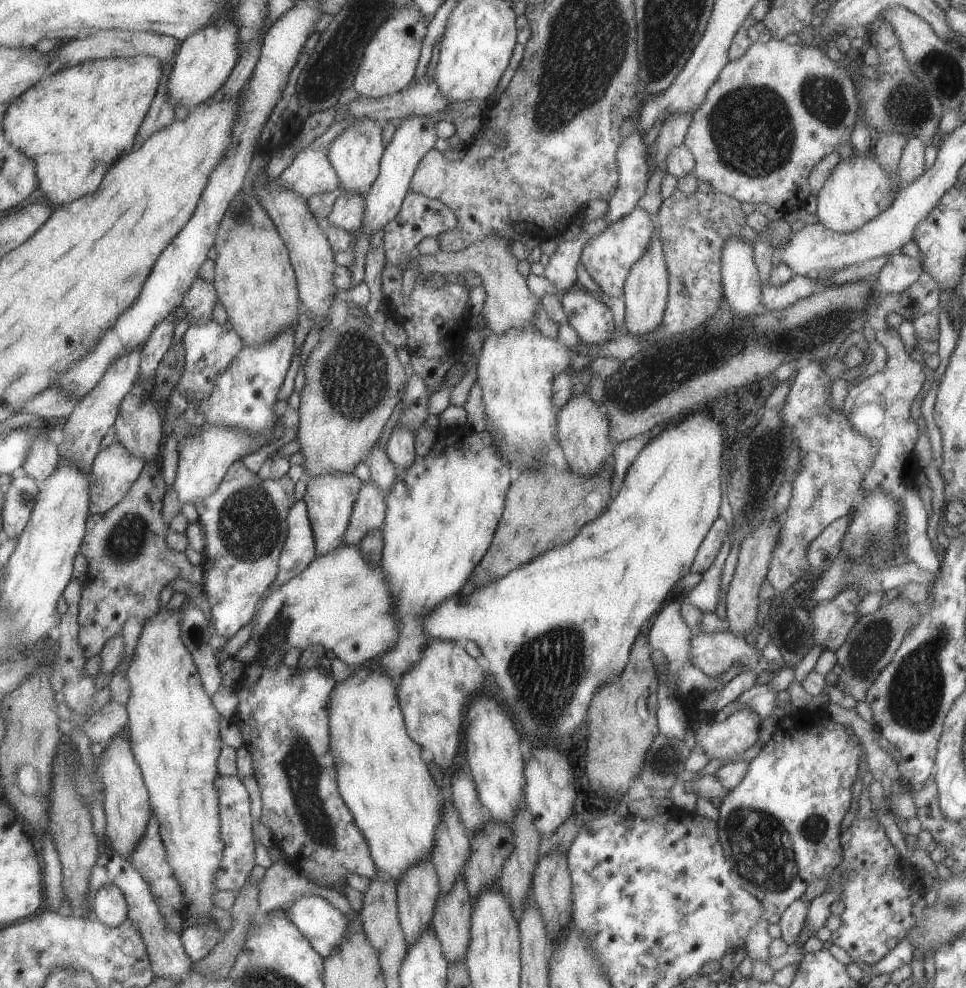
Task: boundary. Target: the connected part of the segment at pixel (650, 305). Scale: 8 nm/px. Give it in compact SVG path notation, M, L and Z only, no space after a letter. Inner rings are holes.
M655 226L649 238L649 244L639 260L633 262L624 280L624 322L625 331L633 336L645 336L662 324L667 300L668 282L663 246L659 238L659 228Z

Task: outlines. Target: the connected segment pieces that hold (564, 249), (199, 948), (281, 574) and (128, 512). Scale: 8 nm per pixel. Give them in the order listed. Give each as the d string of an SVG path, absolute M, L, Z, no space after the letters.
M582 229L571 241L559 240L555 252L549 257L544 267L543 276L559 290L565 292L576 282L575 264L580 258L583 245L587 242L587 236Z
M216 922L194 925L179 932L183 950L191 962L199 962L201 958L210 956L210 950L221 937L222 932Z
M295 500L295 502L291 504L291 508L289 508L286 516L286 537L285 542L283 542L283 550L281 550L278 556L277 575L275 576L275 580L267 586L267 590L263 593L263 597L265 598L265 594L267 594L269 590L281 586L283 582L291 580L291 578L297 576L302 570L305 570L307 565L315 557L315 540L313 538L313 530L307 508L303 500Z
M145 462L139 476L115 506L87 517L80 546L80 553L86 558L87 572L82 581L77 618L77 644L83 650L85 660L99 655L105 642L121 633L129 617L147 620L157 614L159 593L169 582L178 578L201 586L205 584L203 566L190 564L185 553L179 554L165 544L168 526L161 516L165 490L159 463Z

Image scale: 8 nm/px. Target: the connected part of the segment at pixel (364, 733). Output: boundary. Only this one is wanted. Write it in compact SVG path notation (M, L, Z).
M372 659L361 662L357 668L350 668L350 674L345 679L333 684L333 690L331 690L331 694L329 694L327 718L329 721L329 750L331 751L333 762L335 763L336 783L339 794L345 806L349 809L353 817L353 822L358 826L358 829L367 841L368 851L371 860L373 860L373 864L375 864L375 868L379 872L383 872L385 878L389 878L389 880L393 880L393 882L397 883L401 880L401 876L405 874L405 870L407 870L409 866L413 866L413 864L417 864L417 862L421 862L421 860L430 858L431 850L433 850L433 840L435 840L435 828L437 828L437 824L439 824L439 820L441 820L441 808L443 808L441 802L443 801L443 797L441 797L442 793L439 787L435 785L431 774L429 774L426 763L421 760L420 746L409 738L401 709L399 708L399 704L397 704L393 682L391 678L385 674L385 668L381 668L379 664L373 664Z

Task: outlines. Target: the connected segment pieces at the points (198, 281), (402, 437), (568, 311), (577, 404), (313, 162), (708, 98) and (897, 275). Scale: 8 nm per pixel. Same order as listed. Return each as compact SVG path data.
M195 276L191 286L181 296L181 306L186 308L188 324L205 324L211 318L213 304L218 301L213 284Z
M397 424L393 426L387 439L385 452L387 458L395 466L395 470L403 471L413 464L416 454L413 450L413 433L406 426Z
M570 290L560 298L561 308L565 314L567 325L571 326L577 333L581 343L586 345L600 345L611 339L615 326L612 321L612 314L604 303L597 301L590 295L590 292L583 290Z
M573 393L571 398L558 410L556 419L557 447L561 448L566 464L571 472L581 474L582 476L593 476L597 472L597 468L603 468L608 463L611 465L612 456L610 448L613 444L609 442L609 422L605 418L601 405L595 404L588 394Z
M346 117L343 120L339 120L339 122L330 124L331 126L329 125L328 129L323 134L316 137L310 144L303 147L295 154L289 166L278 175L279 178L277 178L277 182L279 182L285 190L293 190L293 192L297 192L299 196L305 197L338 189L339 180L337 174L335 174L335 170L333 170L333 166L331 166L327 158L326 148L331 140L333 140L337 134L341 134L353 121L353 117L352 119L351 117Z
M771 39L764 43L750 43L747 52L737 58L737 60L727 61L721 68L717 80L709 86L705 92L703 102L693 111L691 122L687 127L684 144L694 158L693 172L698 181L709 182L711 186L735 200L748 202L749 204L767 204L769 208L777 209L777 212L783 213L786 217L793 216L794 212L802 207L809 208L811 204L809 187L807 185L807 174L811 168L823 158L826 154L831 154L837 144L849 139L849 134L853 130L858 111L858 100L856 98L855 88L850 76L845 75L845 70L837 67L835 62L825 55L825 51L818 46L806 46L805 44L788 44L783 39Z
M896 251L889 255L889 260L876 274L877 289L885 296L903 292L921 273L922 266L919 260Z

